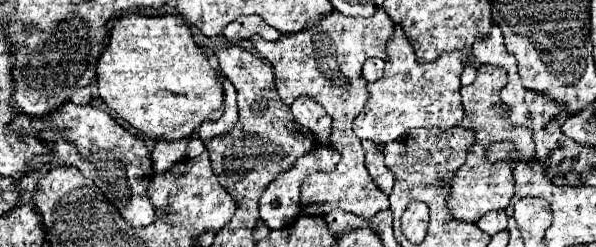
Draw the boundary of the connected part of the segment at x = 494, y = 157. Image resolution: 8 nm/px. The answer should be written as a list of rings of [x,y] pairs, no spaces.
[[[497,143],[497,145],[493,145],[493,147],[489,149],[487,157],[489,157],[491,161],[499,161],[499,159],[507,157],[507,153],[509,153],[509,151],[513,151],[513,147],[511,147],[509,143]]]

